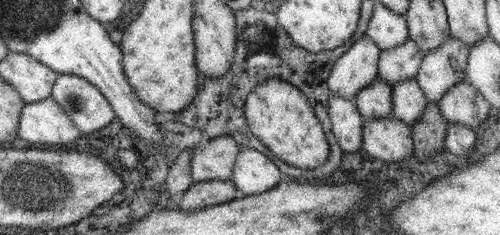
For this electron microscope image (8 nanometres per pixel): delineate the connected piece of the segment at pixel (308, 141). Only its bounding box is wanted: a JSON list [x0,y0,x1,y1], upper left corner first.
[244,76,330,168]

